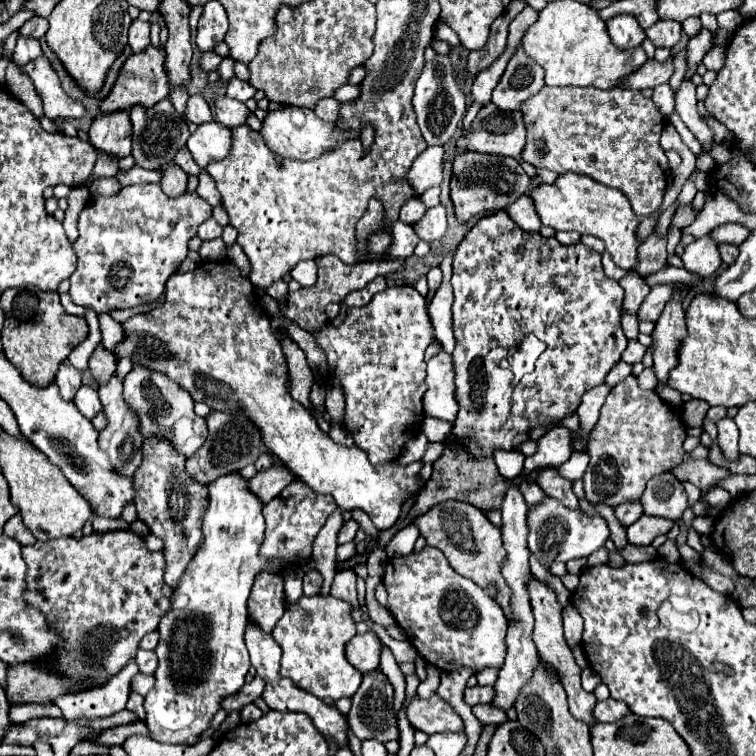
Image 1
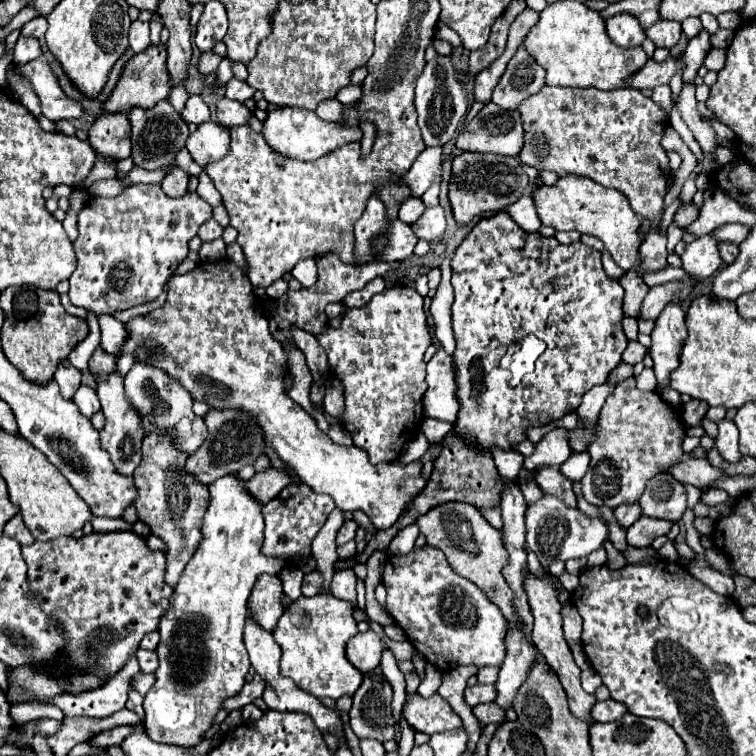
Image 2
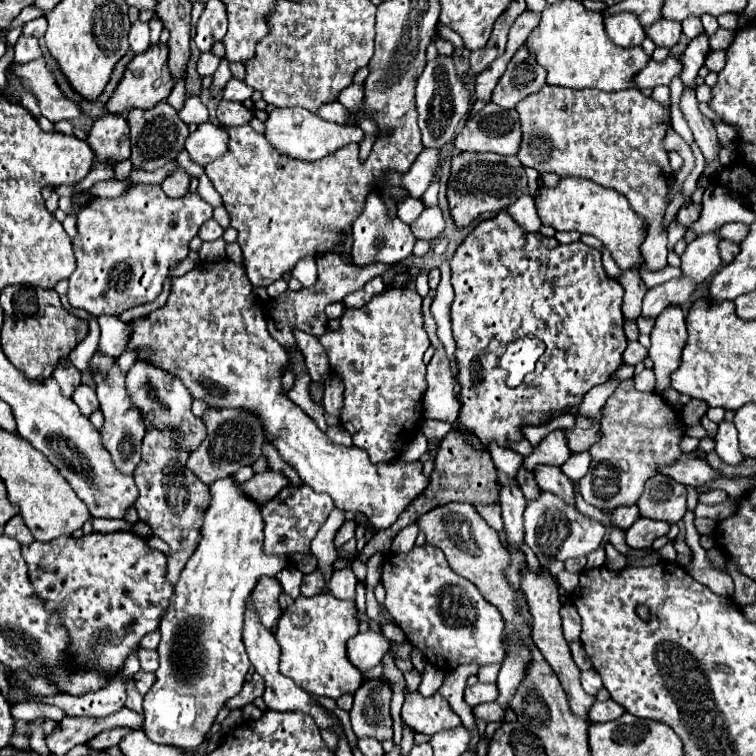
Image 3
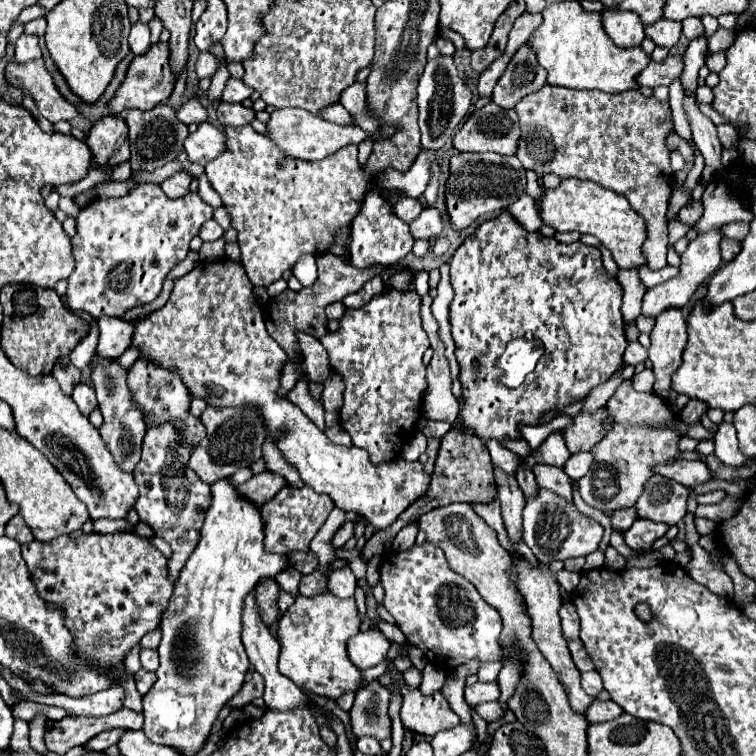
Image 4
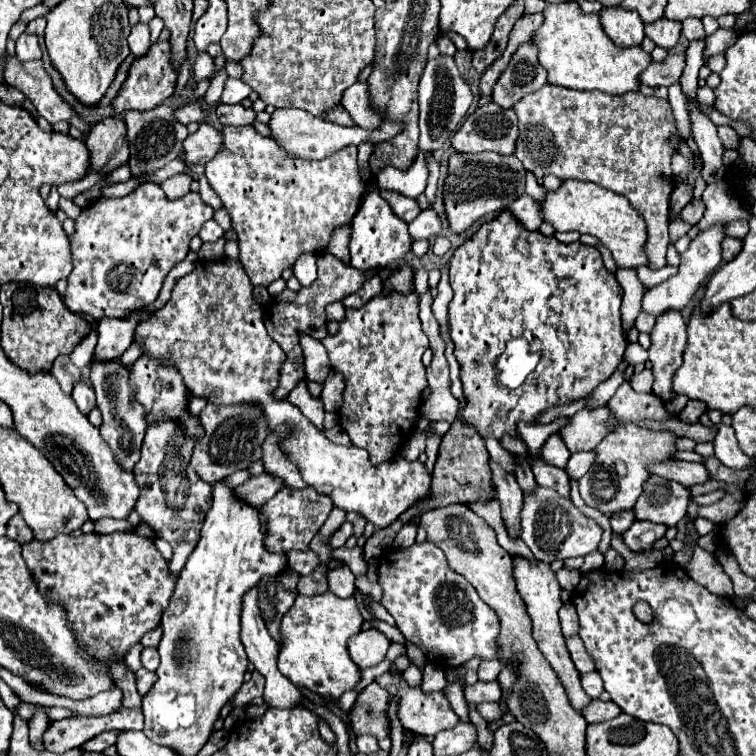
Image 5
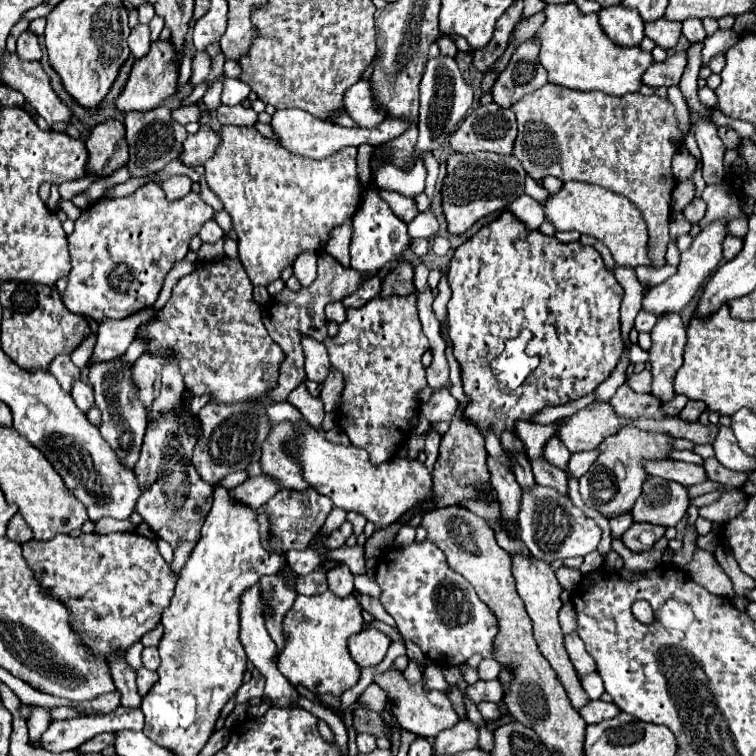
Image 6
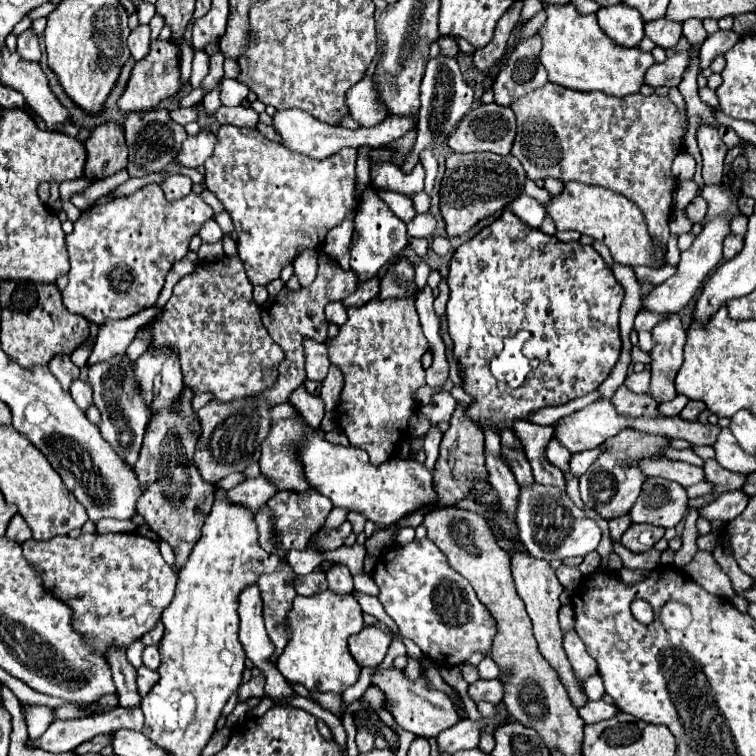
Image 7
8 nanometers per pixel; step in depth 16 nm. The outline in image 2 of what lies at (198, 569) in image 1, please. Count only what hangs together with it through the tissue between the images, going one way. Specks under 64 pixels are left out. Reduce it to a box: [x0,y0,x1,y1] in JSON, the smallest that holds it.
[144,476,286,748]

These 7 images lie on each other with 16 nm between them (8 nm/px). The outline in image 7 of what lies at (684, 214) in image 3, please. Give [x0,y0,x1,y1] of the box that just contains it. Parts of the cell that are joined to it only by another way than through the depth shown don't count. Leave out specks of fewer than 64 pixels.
[686,196,708,222]

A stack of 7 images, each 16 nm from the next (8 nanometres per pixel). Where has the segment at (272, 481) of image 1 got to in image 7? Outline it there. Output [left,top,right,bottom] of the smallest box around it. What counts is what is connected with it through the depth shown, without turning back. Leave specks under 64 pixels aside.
[226,476,276,512]

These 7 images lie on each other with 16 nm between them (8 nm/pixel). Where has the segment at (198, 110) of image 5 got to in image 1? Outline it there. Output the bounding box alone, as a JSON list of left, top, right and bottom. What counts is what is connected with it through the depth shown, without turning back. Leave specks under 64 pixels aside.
[184,94,212,124]

